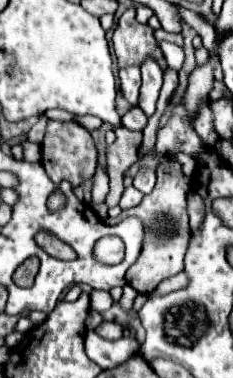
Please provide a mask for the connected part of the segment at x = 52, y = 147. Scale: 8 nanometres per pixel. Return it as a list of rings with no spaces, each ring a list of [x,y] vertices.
[[[50,121],[42,141],[42,165],[54,183],[68,179],[74,187],[96,171],[96,145],[92,135],[74,121]]]

